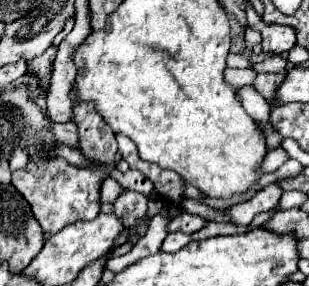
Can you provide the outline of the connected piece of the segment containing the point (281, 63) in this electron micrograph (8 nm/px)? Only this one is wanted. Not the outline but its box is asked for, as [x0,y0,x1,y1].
[252,55,286,73]

